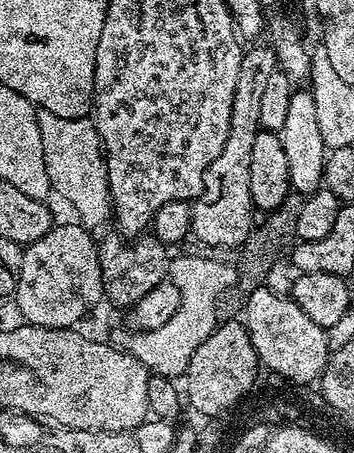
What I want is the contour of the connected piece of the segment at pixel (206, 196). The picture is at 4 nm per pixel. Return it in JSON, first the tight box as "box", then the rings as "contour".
{"box":[190,44,276,251],"contour":[[[271,44],[244,49],[242,67],[238,71],[238,87],[234,91],[234,107],[230,115],[230,135],[226,139],[226,147],[222,147],[222,151],[204,174],[204,190],[190,205],[191,236],[196,236],[204,245],[236,251],[252,234],[254,206],[250,195],[250,151],[254,148],[254,139],[262,131],[258,119],[262,91],[266,88],[266,79],[270,79],[276,68],[276,51]]]}

